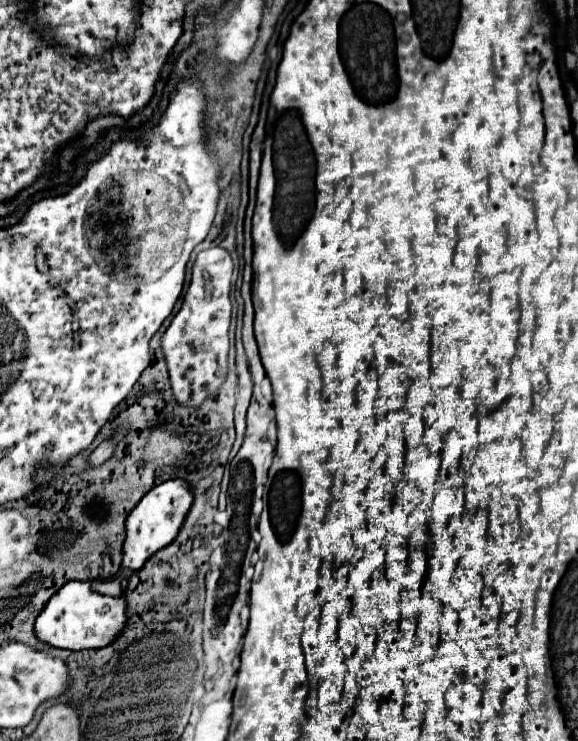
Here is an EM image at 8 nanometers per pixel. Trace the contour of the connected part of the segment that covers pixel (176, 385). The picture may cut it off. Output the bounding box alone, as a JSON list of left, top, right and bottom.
[161,246,233,408]

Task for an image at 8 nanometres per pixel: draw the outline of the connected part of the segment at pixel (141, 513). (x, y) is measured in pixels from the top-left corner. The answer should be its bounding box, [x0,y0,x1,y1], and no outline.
[123,480,191,570]

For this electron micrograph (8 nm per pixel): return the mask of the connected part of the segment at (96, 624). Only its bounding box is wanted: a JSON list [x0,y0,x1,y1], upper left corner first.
[35,580,127,648]

